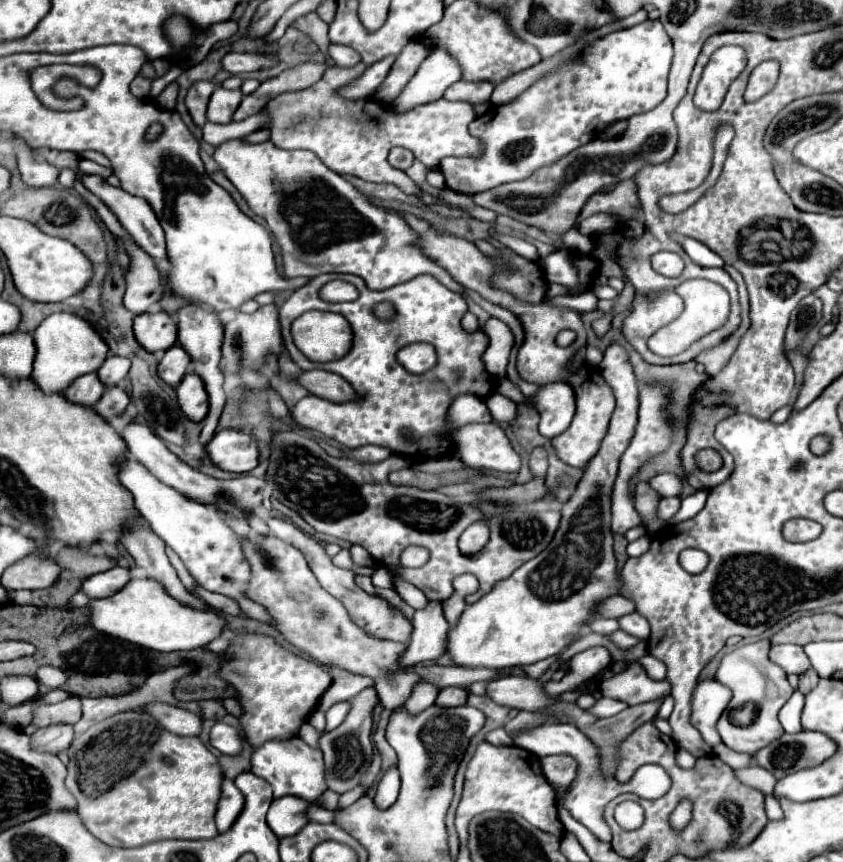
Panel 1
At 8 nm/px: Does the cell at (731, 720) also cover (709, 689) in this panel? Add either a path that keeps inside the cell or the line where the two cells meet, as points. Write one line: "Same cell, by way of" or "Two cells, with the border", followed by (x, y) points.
Two cells, with the border (715, 679), (724, 684), (724, 686), (728, 686), (732, 691), (732, 699), (717, 723), (717, 731), (721, 736), (722, 743)

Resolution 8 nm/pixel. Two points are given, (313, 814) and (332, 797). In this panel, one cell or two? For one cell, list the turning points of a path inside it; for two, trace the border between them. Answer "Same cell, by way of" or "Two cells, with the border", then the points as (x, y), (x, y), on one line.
Two cells, with the border (316, 802), (318, 806), (326, 808), (327, 810), (331, 810), (331, 812), (334, 813)

